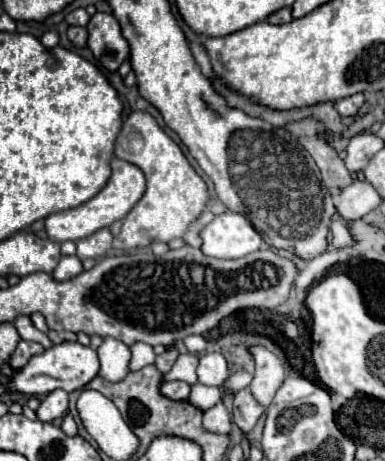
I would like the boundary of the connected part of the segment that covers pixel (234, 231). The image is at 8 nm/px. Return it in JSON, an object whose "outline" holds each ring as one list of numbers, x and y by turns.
{"outline":[[225,212,201,230,203,254,211,258,243,258,261,248,263,236,239,212]]}

